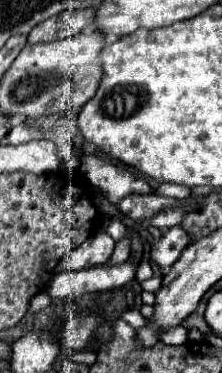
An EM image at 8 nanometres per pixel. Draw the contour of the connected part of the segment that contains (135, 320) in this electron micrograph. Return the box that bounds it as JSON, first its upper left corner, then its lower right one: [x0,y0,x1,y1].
[121,310,147,330]

